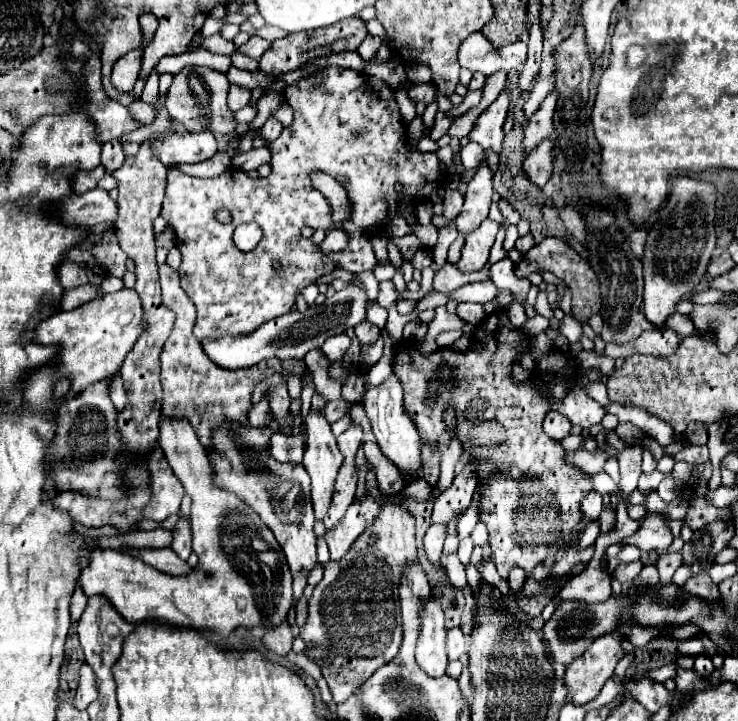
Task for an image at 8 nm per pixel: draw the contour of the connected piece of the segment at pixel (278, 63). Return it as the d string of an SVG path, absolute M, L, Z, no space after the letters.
M360 17L344 19L340 23L334 23L332 27L324 27L324 31L310 31L310 33L304 31L304 33L286 35L282 39L276 39L270 45L270 49L262 55L260 71L282 75L282 73L290 73L294 69L300 69L302 65L306 65L310 59L316 59L316 57L324 57L324 55L330 55L330 53L356 51L360 47L360 43L366 39L366 35L368 35L368 31L366 31L364 21Z

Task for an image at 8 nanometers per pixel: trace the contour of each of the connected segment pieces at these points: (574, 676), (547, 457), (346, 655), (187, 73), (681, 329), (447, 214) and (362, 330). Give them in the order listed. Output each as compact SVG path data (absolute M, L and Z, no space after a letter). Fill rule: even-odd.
M606 633L592 641L592 645L566 667L564 685L572 703L586 705L592 701L604 683L614 675L618 661L624 657L622 651L622 633Z
M500 311L492 313L482 327L476 329L476 339L484 343L484 353L452 351L452 359L442 349L430 357L422 357L414 343L400 345L396 349L394 373L404 387L404 403L420 435L448 433L442 421L442 411L450 399L456 407L458 435L464 435L464 439L496 439L496 465L488 457L480 463L480 477L488 483L488 495L482 495L480 499L480 521L488 525L496 569L500 577L506 579L516 565L526 573L536 567L532 547L546 545L552 551L574 543L574 529L582 521L580 503L592 489L592 483L580 469L564 463L564 447L542 431L542 421L550 407L548 401L530 387L536 379L528 379L520 385L510 379L514 359L528 353L526 335L510 323L506 311ZM440 365L454 369L456 385L444 387L448 397L442 395L440 401L430 405L426 401L428 381L434 367ZM496 467L502 467L504 473L490 475Z
M384 503L380 507L380 515L376 521L364 529L360 539L352 543L348 555L340 561L328 561L324 579L314 587L312 599L308 601L308 619L306 625L300 627L300 637L306 645L324 645L328 651L328 661L320 661L322 675L328 681L328 687L334 695L336 703L342 703L364 683L378 667L390 663L400 649L402 643L402 615L400 615L400 599L398 587L404 571L404 563L416 557L414 545L414 517L402 503Z
M184 67L180 73L174 75L174 81L166 93L166 107L172 115L172 119L180 121L188 133L198 131L210 131L210 133L222 133L222 135L234 135L236 119L230 111L226 99L228 99L228 79L224 73L214 71L210 67Z
M674 313L674 315L670 317L670 321L668 321L668 323L664 323L664 327L674 329L680 337L688 337L688 333L692 335L692 333L696 331L694 323L692 323L686 315L680 315L680 313Z
M448 191L448 199L444 199L444 219L454 219L458 213L460 213L460 207L462 207L462 197L458 191Z
M362 321L360 325L356 325L354 331L356 331L356 337L358 337L360 345L372 345L372 343L376 343L378 337L380 337L380 329L374 327L374 325L368 323L368 321Z

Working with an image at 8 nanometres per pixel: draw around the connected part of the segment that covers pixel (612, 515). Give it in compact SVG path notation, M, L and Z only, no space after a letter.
M611 505L605 506L600 514L600 527L602 527L602 532L609 532L614 524L616 519L616 513L613 510Z

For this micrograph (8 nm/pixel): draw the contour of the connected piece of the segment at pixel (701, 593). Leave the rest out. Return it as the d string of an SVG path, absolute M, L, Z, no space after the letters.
M702 572L698 577L692 577L684 583L684 589L692 595L698 595L700 599L706 599L710 603L720 603L720 589L718 583L710 579L707 572Z

